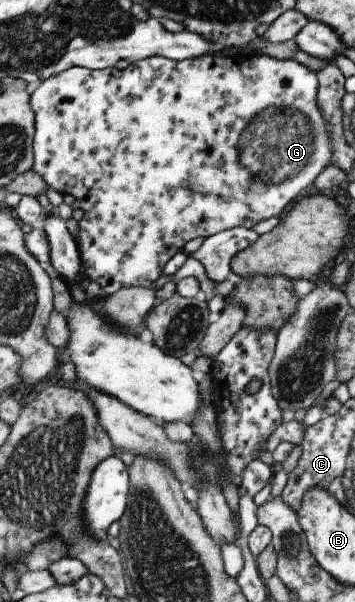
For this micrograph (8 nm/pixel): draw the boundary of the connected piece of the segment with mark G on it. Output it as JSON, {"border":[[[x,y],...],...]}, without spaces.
{"border":[[[207,54],[201,58],[187,58],[186,60],[175,61],[163,56],[153,56],[136,62],[135,64],[129,64],[125,69],[119,70],[115,67],[105,68],[102,70],[90,70],[81,66],[75,66],[59,75],[46,79],[40,86],[32,93],[32,108],[36,111],[36,138],[34,139],[34,166],[33,170],[37,171],[41,177],[50,185],[51,188],[60,192],[62,195],[69,193],[81,202],[81,207],[84,211],[84,216],[81,221],[78,222],[78,232],[76,237],[77,248],[79,249],[79,255],[81,255],[81,263],[84,267],[85,274],[91,281],[95,281],[100,286],[100,297],[107,298],[116,294],[121,288],[130,288],[135,286],[155,287],[157,279],[161,279],[163,275],[163,269],[167,265],[167,261],[171,261],[177,253],[181,253],[185,249],[185,245],[189,241],[193,241],[195,237],[203,237],[204,239],[211,238],[212,235],[221,233],[222,231],[243,226],[249,229],[254,229],[260,221],[263,221],[265,217],[269,215],[277,215],[277,211],[281,211],[283,207],[291,206],[301,195],[301,191],[305,191],[308,187],[311,187],[313,178],[328,164],[329,156],[332,148],[330,147],[330,141],[328,140],[328,131],[325,125],[325,119],[321,115],[319,107],[317,107],[317,91],[319,87],[319,81],[317,75],[313,71],[309,70],[305,66],[298,64],[295,60],[278,60],[265,54],[241,54],[237,57],[233,56],[221,56]]]}

